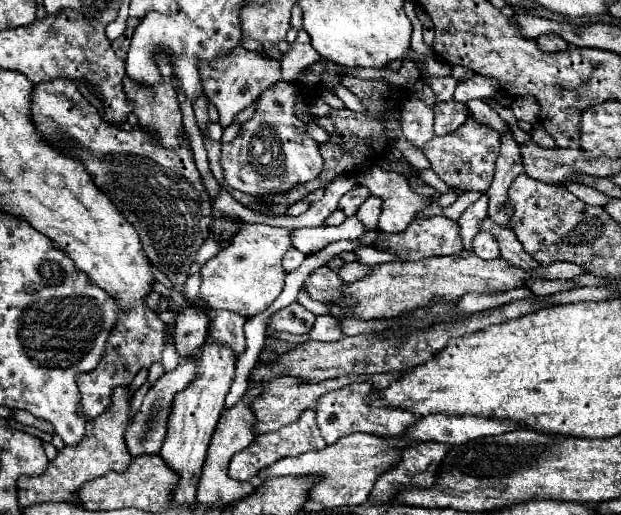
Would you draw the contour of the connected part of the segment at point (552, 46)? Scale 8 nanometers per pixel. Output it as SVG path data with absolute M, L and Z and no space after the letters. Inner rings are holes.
M542 34L538 36L538 48L544 52L558 52L558 50L566 50L568 42L564 38L560 38L558 34Z

